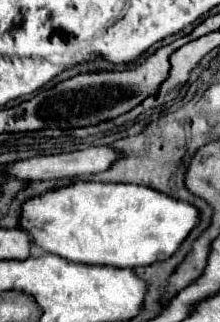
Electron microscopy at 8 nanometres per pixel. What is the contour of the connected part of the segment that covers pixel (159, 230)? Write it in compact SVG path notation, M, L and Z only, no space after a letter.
M75 182L71 186L65 186L65 188L59 188L59 190L51 190L43 196L37 196L37 198L31 198L23 204L23 214L21 214L21 228L25 228L31 236L31 240L43 248L45 252L51 252L51 254L57 254L61 258L67 258L71 262L81 262L81 264L107 264L107 266L117 266L117 268L137 268L137 266L149 266L149 264L155 264L155 262L163 262L167 258L171 258L181 242L189 236L189 232L199 224L199 210L189 204L189 202L183 202L183 200L175 200L171 196L163 196L161 192L157 190L151 190L147 186L137 186L137 184L101 184L101 182Z

